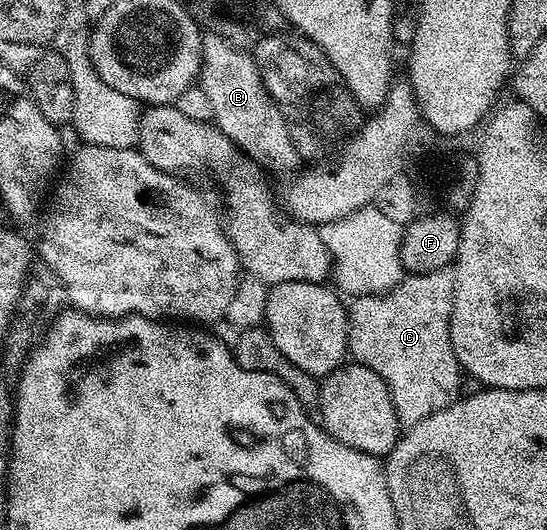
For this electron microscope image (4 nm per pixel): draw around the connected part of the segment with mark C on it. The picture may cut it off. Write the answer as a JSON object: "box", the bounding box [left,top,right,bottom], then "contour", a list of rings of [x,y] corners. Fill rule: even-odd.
{"box":[346,271,464,427],"contour":[[[454,271],[407,273],[386,294],[356,298],[348,306],[346,344],[357,365],[372,368],[388,388],[399,427],[420,424],[432,412],[458,401],[464,371],[458,365],[450,339],[454,299]]]}

